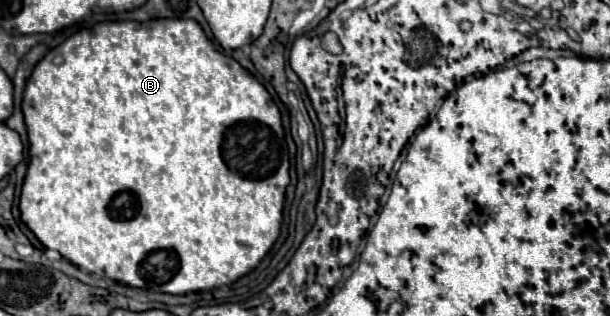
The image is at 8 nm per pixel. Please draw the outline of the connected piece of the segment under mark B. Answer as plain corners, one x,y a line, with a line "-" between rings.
153,19
143,23
109,21
75,33
35,65
23,93
23,115
31,157
19,199
21,219
47,249
59,251
67,261
89,273
129,287
171,295
207,291
231,285
253,271
281,233
283,199
289,185
291,163
279,109
269,91
233,57
219,53
203,33
201,25
193,19

